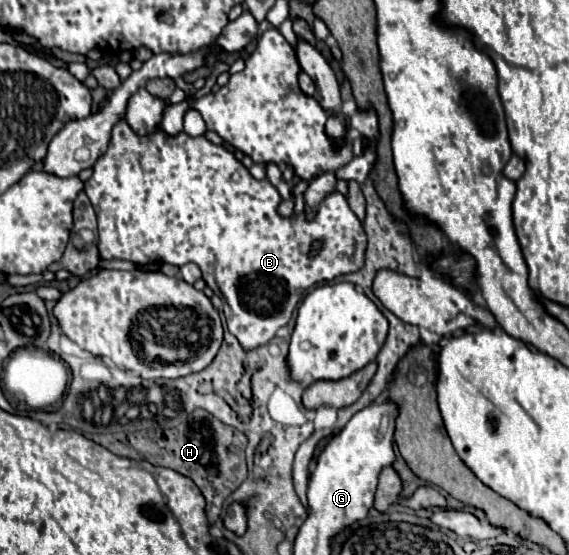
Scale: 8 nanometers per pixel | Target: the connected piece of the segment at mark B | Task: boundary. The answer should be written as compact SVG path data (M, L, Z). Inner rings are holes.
M121 118L113 126L107 152L95 162L93 176L85 182L85 194L97 212L99 256L103 260L129 260L137 264L167 262L175 266L195 262L203 270L207 286L229 304L231 318L227 320L227 328L243 350L255 350L267 344L291 320L303 292L337 276L353 274L365 262L367 234L363 234L361 220L339 192L323 200L313 222L307 222L305 214L281 218L277 214L277 204L281 202L277 188L267 180L255 180L229 150L211 144L205 136L193 138L185 132L169 136L163 130L139 136ZM313 240L323 240L323 246L311 260L307 252Z

